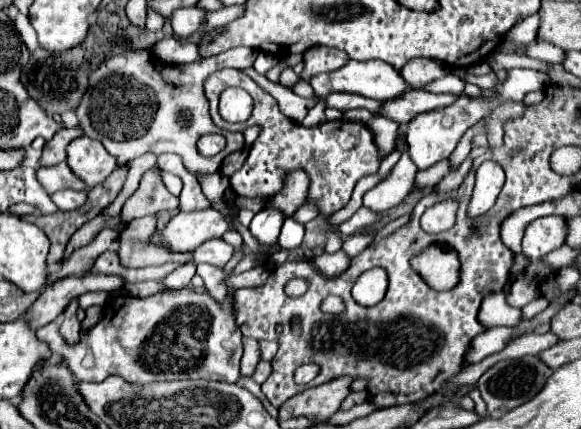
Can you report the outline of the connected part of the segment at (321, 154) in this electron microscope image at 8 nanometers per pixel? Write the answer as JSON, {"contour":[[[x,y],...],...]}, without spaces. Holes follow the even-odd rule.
{"contour":[[[230,68],[220,70],[220,72],[212,74],[212,78],[208,78],[204,88],[206,88],[206,98],[210,100],[212,120],[216,120],[216,124],[220,128],[242,132],[254,124],[262,126],[262,132],[256,138],[244,166],[234,176],[230,176],[230,188],[238,196],[272,198],[276,192],[280,192],[286,172],[294,170],[294,168],[302,168],[310,176],[308,198],[318,204],[320,214],[328,216],[328,214],[334,214],[340,208],[344,208],[352,196],[356,182],[362,176],[374,174],[380,166],[380,154],[378,154],[378,146],[374,142],[374,136],[360,122],[334,120],[334,122],[322,122],[320,126],[314,126],[314,128],[304,128],[302,124],[290,122],[278,110],[276,100],[266,90],[262,90],[248,74],[244,74],[240,70],[230,70]],[[228,86],[240,86],[252,96],[254,108],[252,108],[252,114],[246,122],[228,124],[218,114],[218,98],[222,94],[222,90],[226,90]]]}

